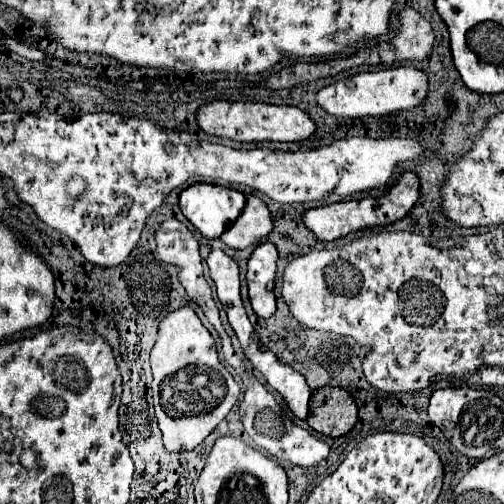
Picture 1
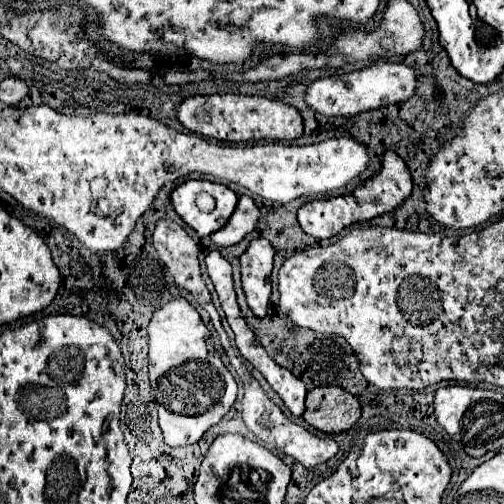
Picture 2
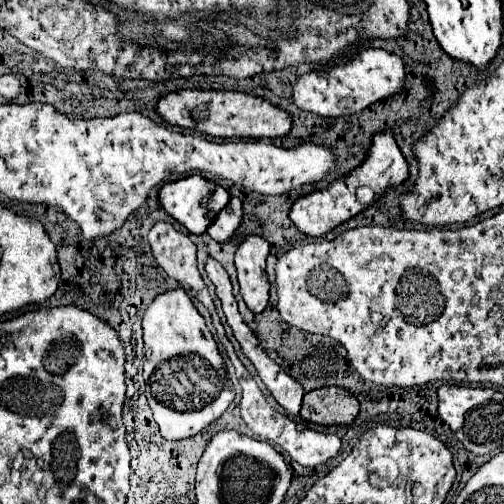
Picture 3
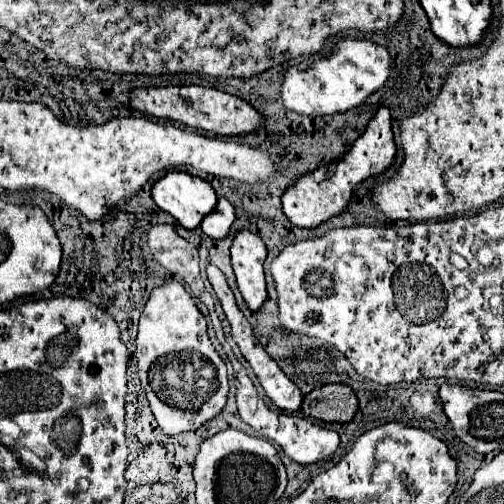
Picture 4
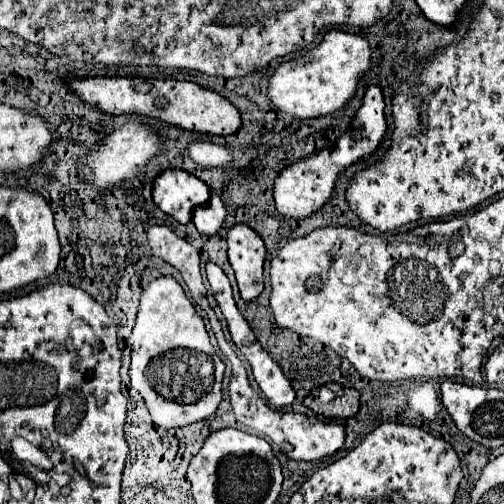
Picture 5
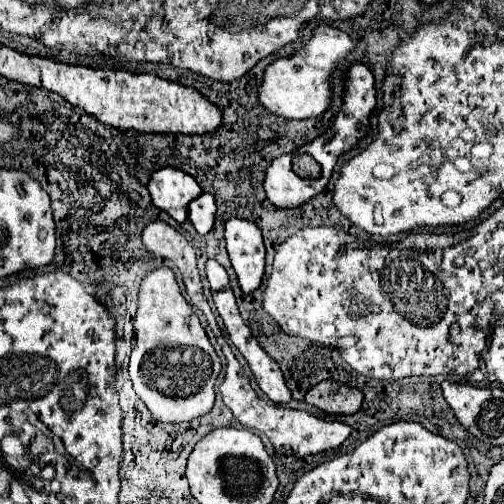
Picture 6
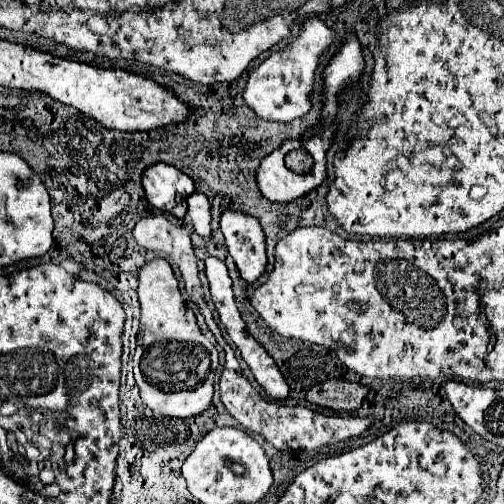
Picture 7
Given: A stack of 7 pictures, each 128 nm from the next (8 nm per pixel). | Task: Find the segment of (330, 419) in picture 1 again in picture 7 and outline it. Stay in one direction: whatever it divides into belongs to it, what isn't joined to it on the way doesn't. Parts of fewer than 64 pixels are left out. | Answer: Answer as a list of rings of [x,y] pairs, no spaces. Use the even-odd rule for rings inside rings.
[[[326,380],[316,384],[306,392],[306,400],[318,406],[326,406],[334,412],[354,412],[360,408],[368,386],[346,382],[346,380]]]

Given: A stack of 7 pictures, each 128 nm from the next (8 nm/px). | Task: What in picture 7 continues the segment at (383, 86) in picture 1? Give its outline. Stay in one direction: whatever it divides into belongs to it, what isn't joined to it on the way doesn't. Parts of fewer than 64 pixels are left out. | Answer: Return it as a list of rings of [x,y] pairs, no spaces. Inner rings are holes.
[[[306,18],[302,22],[300,36],[290,42],[286,48],[270,54],[250,76],[244,88],[244,102],[256,112],[256,116],[264,120],[274,122],[292,122],[294,118],[304,116],[312,104],[310,104],[310,92],[312,92],[312,80],[318,66],[320,54],[334,42],[332,30],[320,22],[318,18]]]

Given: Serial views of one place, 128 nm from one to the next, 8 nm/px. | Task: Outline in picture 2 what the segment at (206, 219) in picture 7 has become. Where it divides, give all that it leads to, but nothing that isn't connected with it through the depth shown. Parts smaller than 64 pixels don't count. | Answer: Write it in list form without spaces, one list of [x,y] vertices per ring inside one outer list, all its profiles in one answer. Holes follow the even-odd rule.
[[[240,196],[238,204],[236,204],[236,210],[230,216],[228,224],[224,224],[224,228],[220,228],[214,234],[210,234],[212,242],[216,246],[238,244],[248,232],[252,232],[256,228],[258,216],[260,216],[260,212],[258,212],[254,200],[250,196]]]

